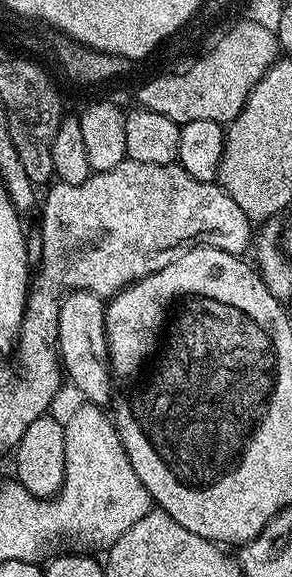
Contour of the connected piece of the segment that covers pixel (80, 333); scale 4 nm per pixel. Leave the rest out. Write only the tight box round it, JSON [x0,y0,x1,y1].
[57,291,111,405]

